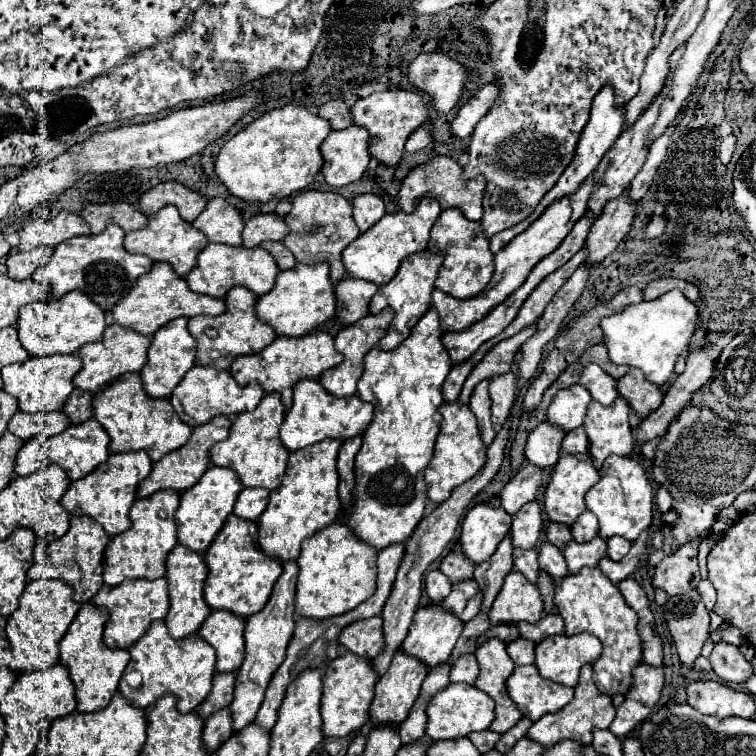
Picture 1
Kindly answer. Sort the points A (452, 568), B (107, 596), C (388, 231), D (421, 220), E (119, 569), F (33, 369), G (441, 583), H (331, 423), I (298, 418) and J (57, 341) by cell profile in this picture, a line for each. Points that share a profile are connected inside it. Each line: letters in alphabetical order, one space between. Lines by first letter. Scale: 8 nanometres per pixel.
A
B
C D
E
F
G
H I
J

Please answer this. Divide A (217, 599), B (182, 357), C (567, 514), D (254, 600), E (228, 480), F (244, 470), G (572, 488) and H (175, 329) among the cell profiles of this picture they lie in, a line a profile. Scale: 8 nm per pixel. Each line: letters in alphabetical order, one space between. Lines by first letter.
A D
B H
C G
E
F

